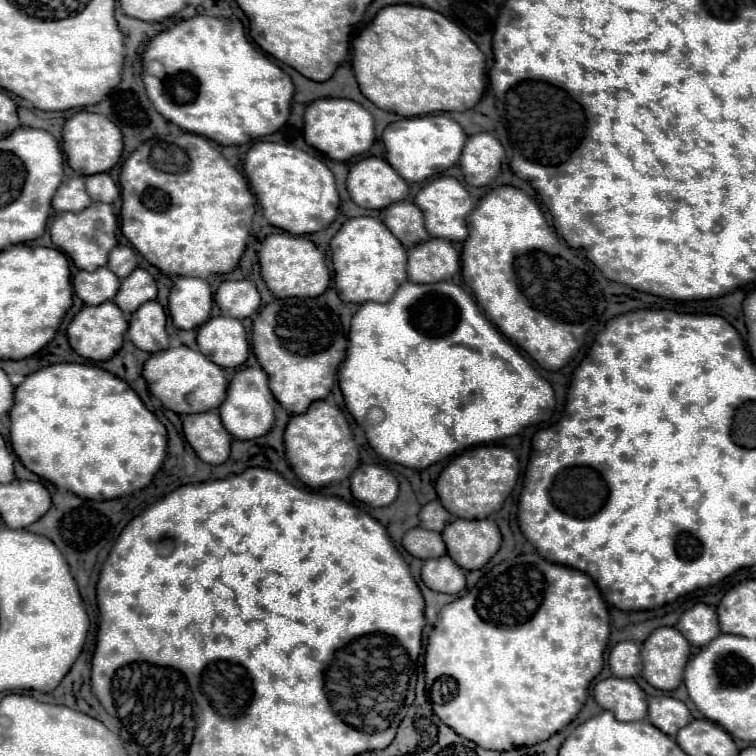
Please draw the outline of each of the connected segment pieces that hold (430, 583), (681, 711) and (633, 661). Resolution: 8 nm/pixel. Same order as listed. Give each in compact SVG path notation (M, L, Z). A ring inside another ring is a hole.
M440 556L424 562L422 580L430 590L458 594L466 586L466 572L450 556Z
M654 696L648 698L648 720L668 736L676 736L692 716L684 702L672 696Z
M620 642L612 648L608 656L608 664L614 676L634 678L642 670L640 648L634 642Z

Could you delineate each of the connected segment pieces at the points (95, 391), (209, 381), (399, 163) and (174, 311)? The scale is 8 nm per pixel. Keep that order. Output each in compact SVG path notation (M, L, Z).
M62 362L26 376L10 410L9 442L22 464L86 500L112 500L144 488L160 470L168 434L138 394L91 363Z
M188 346L168 348L164 352L152 354L142 368L142 376L148 382L150 392L176 414L200 414L218 408L224 402L228 382L224 370L218 364L212 364L202 352Z
M444 114L404 118L386 126L382 140L386 144L386 160L404 176L406 182L422 182L434 174L446 172L460 160L466 134L458 122Z
M176 278L170 290L168 310L176 328L198 328L208 320L212 310L210 286L200 278Z

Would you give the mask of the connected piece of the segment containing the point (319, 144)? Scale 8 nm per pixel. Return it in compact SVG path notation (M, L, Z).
M320 98L306 106L304 112L304 140L326 154L332 160L346 162L370 150L374 142L374 120L372 114L354 100L346 98Z

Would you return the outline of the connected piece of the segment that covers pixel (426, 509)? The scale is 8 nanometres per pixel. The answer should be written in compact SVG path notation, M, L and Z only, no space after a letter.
M438 500L422 506L418 516L420 516L420 526L426 530L434 530L434 532L442 532L450 520L448 510Z

